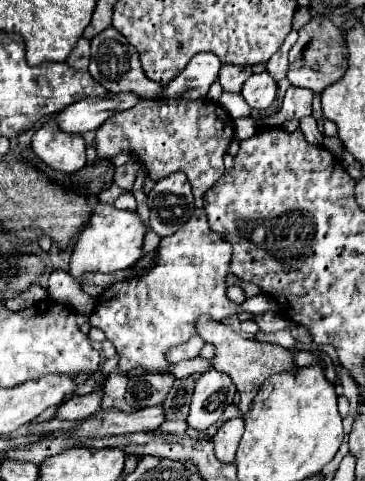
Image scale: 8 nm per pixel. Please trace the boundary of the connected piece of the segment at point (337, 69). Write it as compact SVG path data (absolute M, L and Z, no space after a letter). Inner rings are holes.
M313 17L307 27L309 27L309 35L311 35L311 31L317 31L317 35L313 35L313 39L309 41L307 47L299 49L299 55L291 57L287 79L291 81L291 85L305 87L305 89L311 89L315 95L321 95L321 91L325 91L325 87L329 87L329 83L335 83L335 79L341 79L341 75L345 75L347 43L345 43L341 29L335 27L333 21L327 17Z

